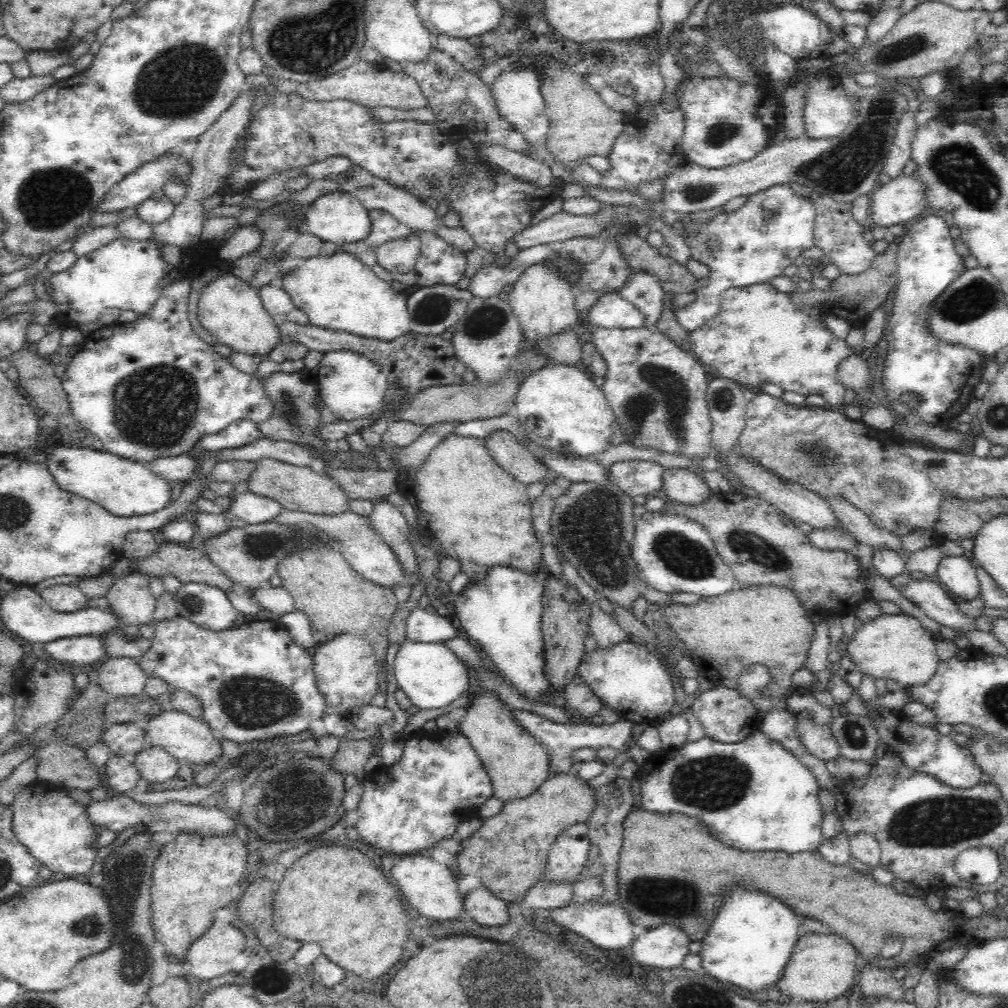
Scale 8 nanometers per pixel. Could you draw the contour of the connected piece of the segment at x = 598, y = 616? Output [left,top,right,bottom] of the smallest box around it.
[588,602,628,648]

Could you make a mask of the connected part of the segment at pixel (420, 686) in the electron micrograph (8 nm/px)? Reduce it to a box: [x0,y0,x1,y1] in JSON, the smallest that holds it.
[394,642,469,710]

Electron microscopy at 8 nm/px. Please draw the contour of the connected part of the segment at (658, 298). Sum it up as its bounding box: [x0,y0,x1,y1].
[620,268,663,329]

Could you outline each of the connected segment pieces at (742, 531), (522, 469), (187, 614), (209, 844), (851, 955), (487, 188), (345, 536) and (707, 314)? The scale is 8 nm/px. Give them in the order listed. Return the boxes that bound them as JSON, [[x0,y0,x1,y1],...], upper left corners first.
[[662,491,869,616],[485,430,555,486],[174,582,238,632],[152,833,247,962],[773,931,858,1002],[216,93,565,262],[270,509,421,588],[670,184,815,333]]

